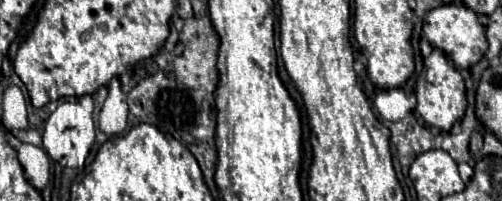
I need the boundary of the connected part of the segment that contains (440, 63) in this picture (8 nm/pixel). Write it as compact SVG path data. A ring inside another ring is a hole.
M434 48L434 52L424 60L424 68L417 79L415 95L418 98L418 104L416 104L415 112L422 116L422 120L428 126L448 132L452 128L452 124L464 116L464 110L468 106L462 74L456 70L456 66L450 62L450 58L446 58L446 54L442 54L442 50Z

